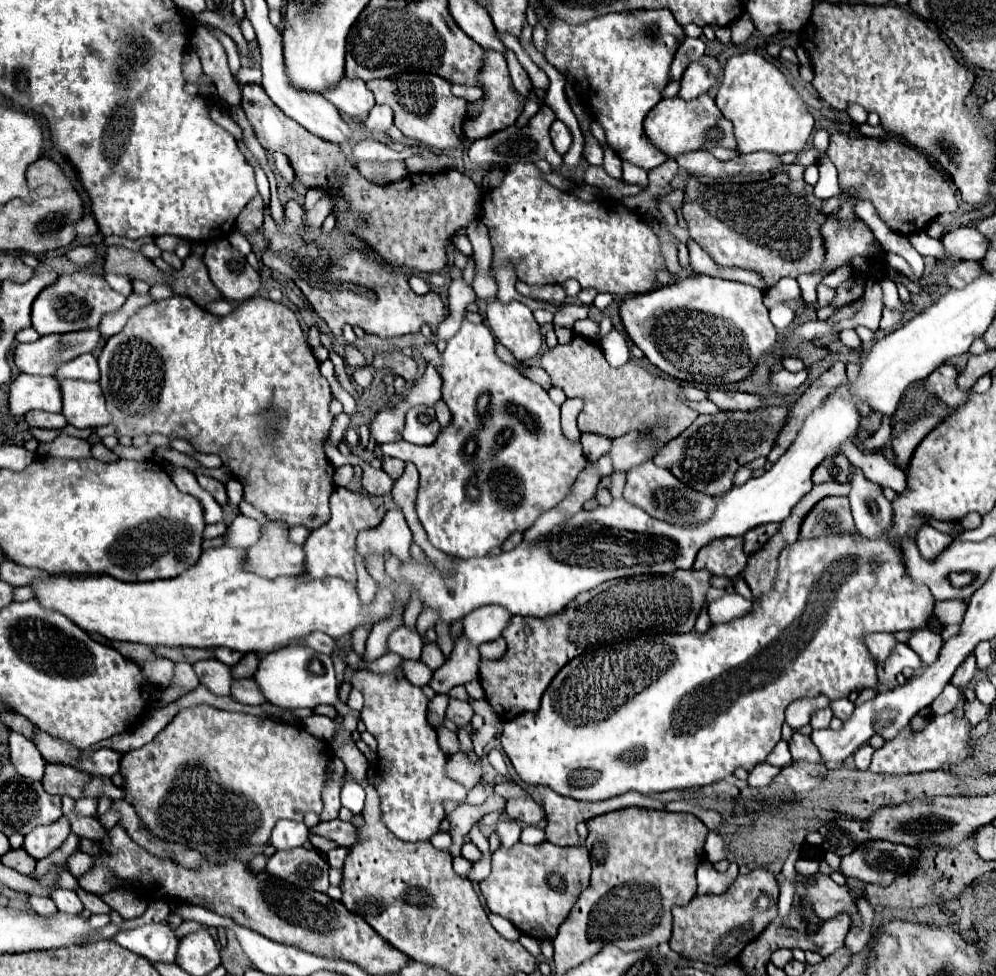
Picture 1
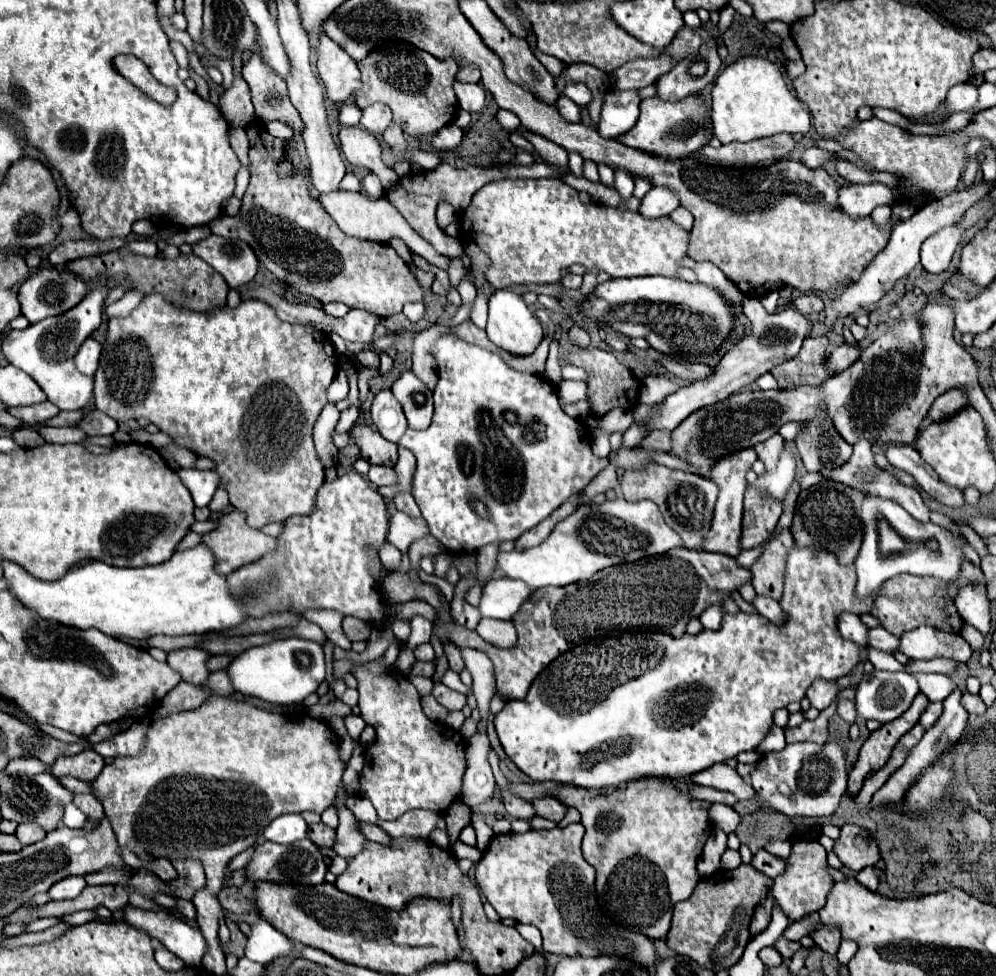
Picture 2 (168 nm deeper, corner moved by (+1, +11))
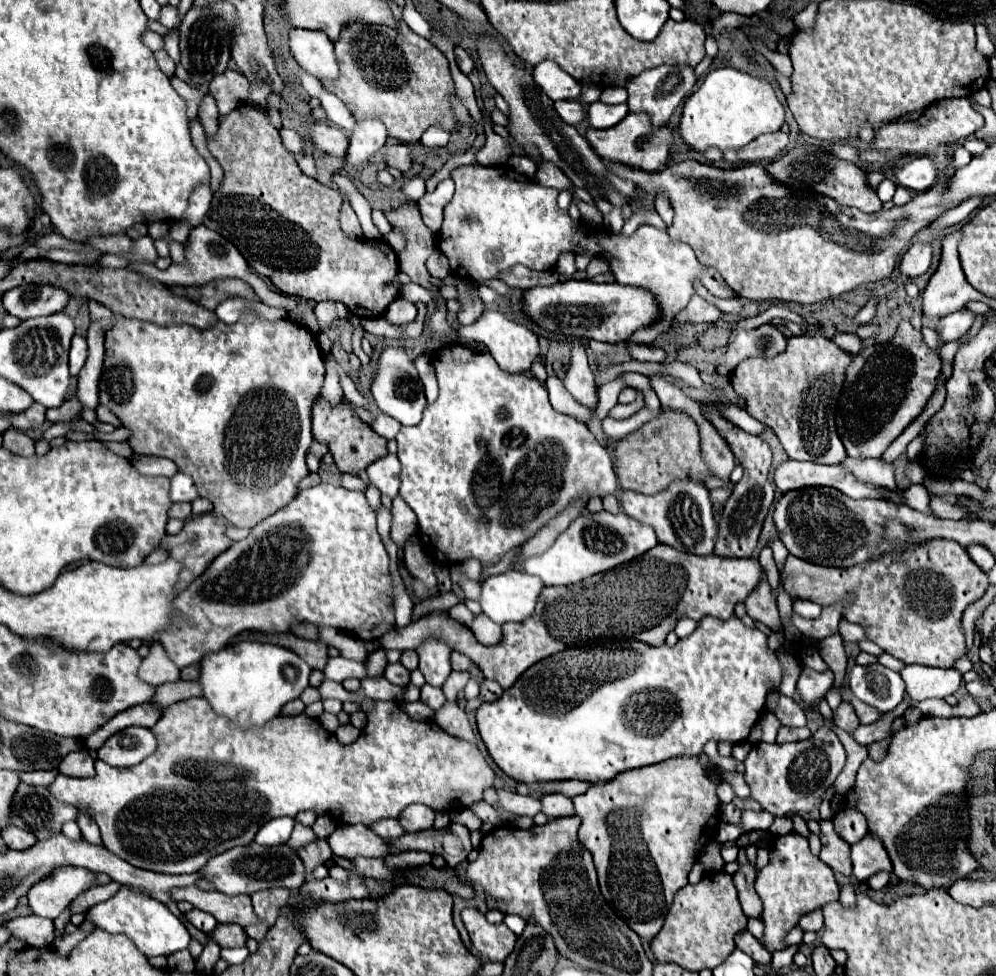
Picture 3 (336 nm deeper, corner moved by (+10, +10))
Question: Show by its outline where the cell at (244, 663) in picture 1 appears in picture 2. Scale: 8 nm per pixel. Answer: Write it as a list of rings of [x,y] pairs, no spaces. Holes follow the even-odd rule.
[[[222,654],[222,656],[210,656],[210,662],[208,662],[208,668],[212,672],[216,670],[226,670],[230,666],[230,662],[234,660],[234,656],[228,656],[228,654]]]

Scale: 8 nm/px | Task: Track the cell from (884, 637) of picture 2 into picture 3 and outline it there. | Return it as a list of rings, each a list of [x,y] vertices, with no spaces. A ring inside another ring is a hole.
[[[847,619],[839,621],[839,635],[843,637],[843,641],[851,641],[851,643],[857,643],[857,641],[865,639],[863,627],[855,625],[855,623],[849,623]]]

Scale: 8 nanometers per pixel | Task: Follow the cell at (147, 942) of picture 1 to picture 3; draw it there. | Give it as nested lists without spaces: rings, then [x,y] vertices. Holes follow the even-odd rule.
[[[37,915],[17,917],[1,927],[5,927],[13,937],[25,941],[29,947],[49,947],[53,943],[53,921]]]

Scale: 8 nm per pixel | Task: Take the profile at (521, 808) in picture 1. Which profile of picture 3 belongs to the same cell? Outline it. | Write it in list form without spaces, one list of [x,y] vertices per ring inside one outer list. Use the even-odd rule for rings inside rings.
[[[547,795],[541,799],[543,801],[543,813],[547,817],[569,817],[569,815],[575,815],[575,809],[573,809],[573,801],[569,797],[563,797],[563,795]]]

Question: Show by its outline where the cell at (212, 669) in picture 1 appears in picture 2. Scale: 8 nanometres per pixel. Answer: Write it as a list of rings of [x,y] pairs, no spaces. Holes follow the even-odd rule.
[[[180,648],[168,654],[168,664],[182,674],[182,680],[192,684],[204,684],[210,676],[208,670],[210,654],[202,648]]]

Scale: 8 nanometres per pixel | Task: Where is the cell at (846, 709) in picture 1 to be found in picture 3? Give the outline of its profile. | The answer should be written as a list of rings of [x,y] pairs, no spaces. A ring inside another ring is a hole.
[[[841,703],[839,709],[835,709],[833,721],[835,721],[841,729],[845,729],[847,733],[851,733],[853,729],[859,727],[859,717],[855,715],[855,709],[853,709],[849,703]]]

